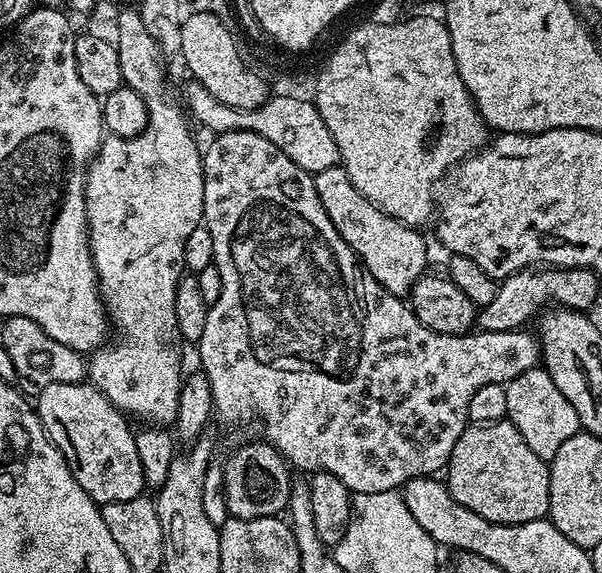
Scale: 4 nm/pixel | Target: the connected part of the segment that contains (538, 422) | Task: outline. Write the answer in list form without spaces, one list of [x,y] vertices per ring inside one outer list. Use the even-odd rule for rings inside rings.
[[[535,367],[516,375],[516,379],[506,382],[506,394],[508,395],[508,411],[506,417],[524,435],[524,443],[540,455],[540,459],[549,463],[560,451],[564,439],[572,439],[572,435],[580,432],[576,407],[564,399],[560,387],[552,383],[545,367]]]

